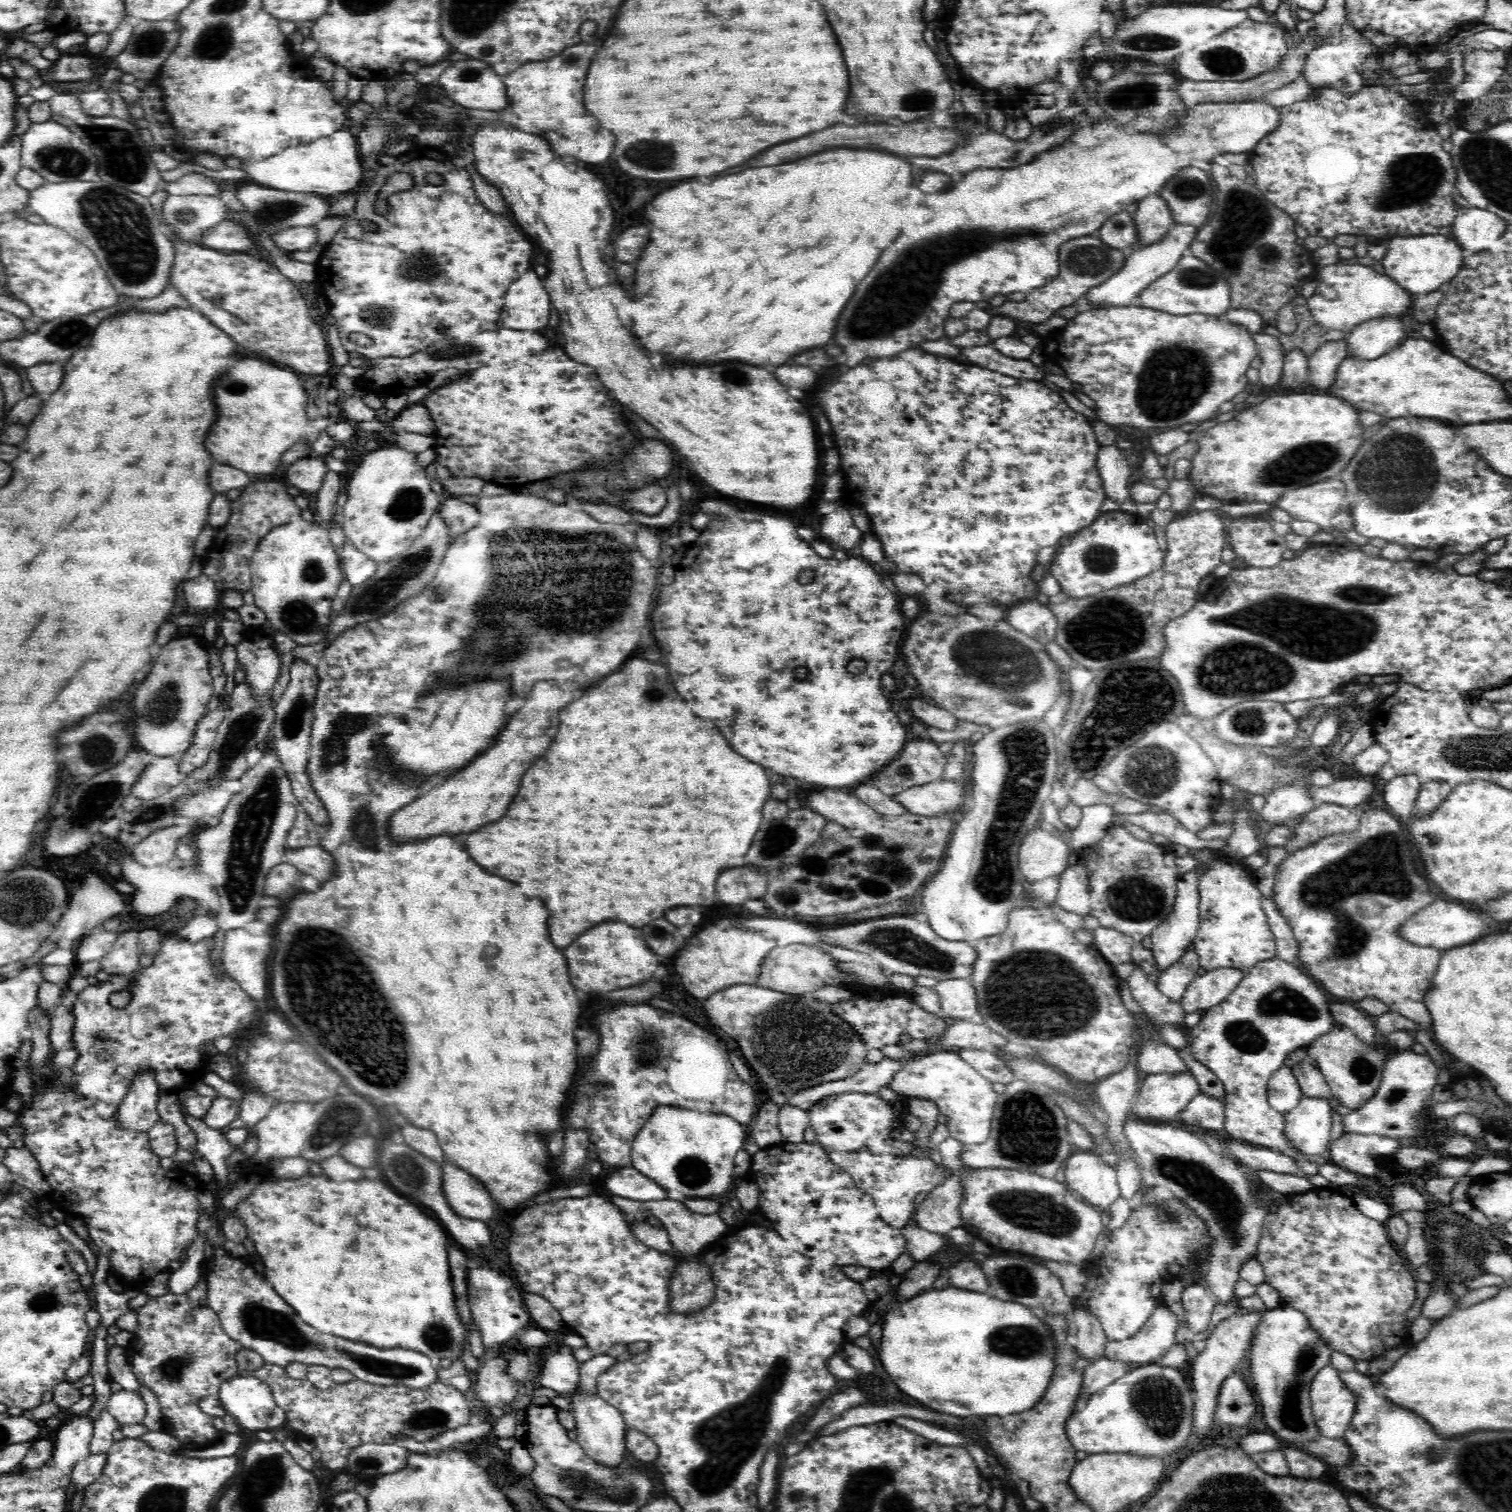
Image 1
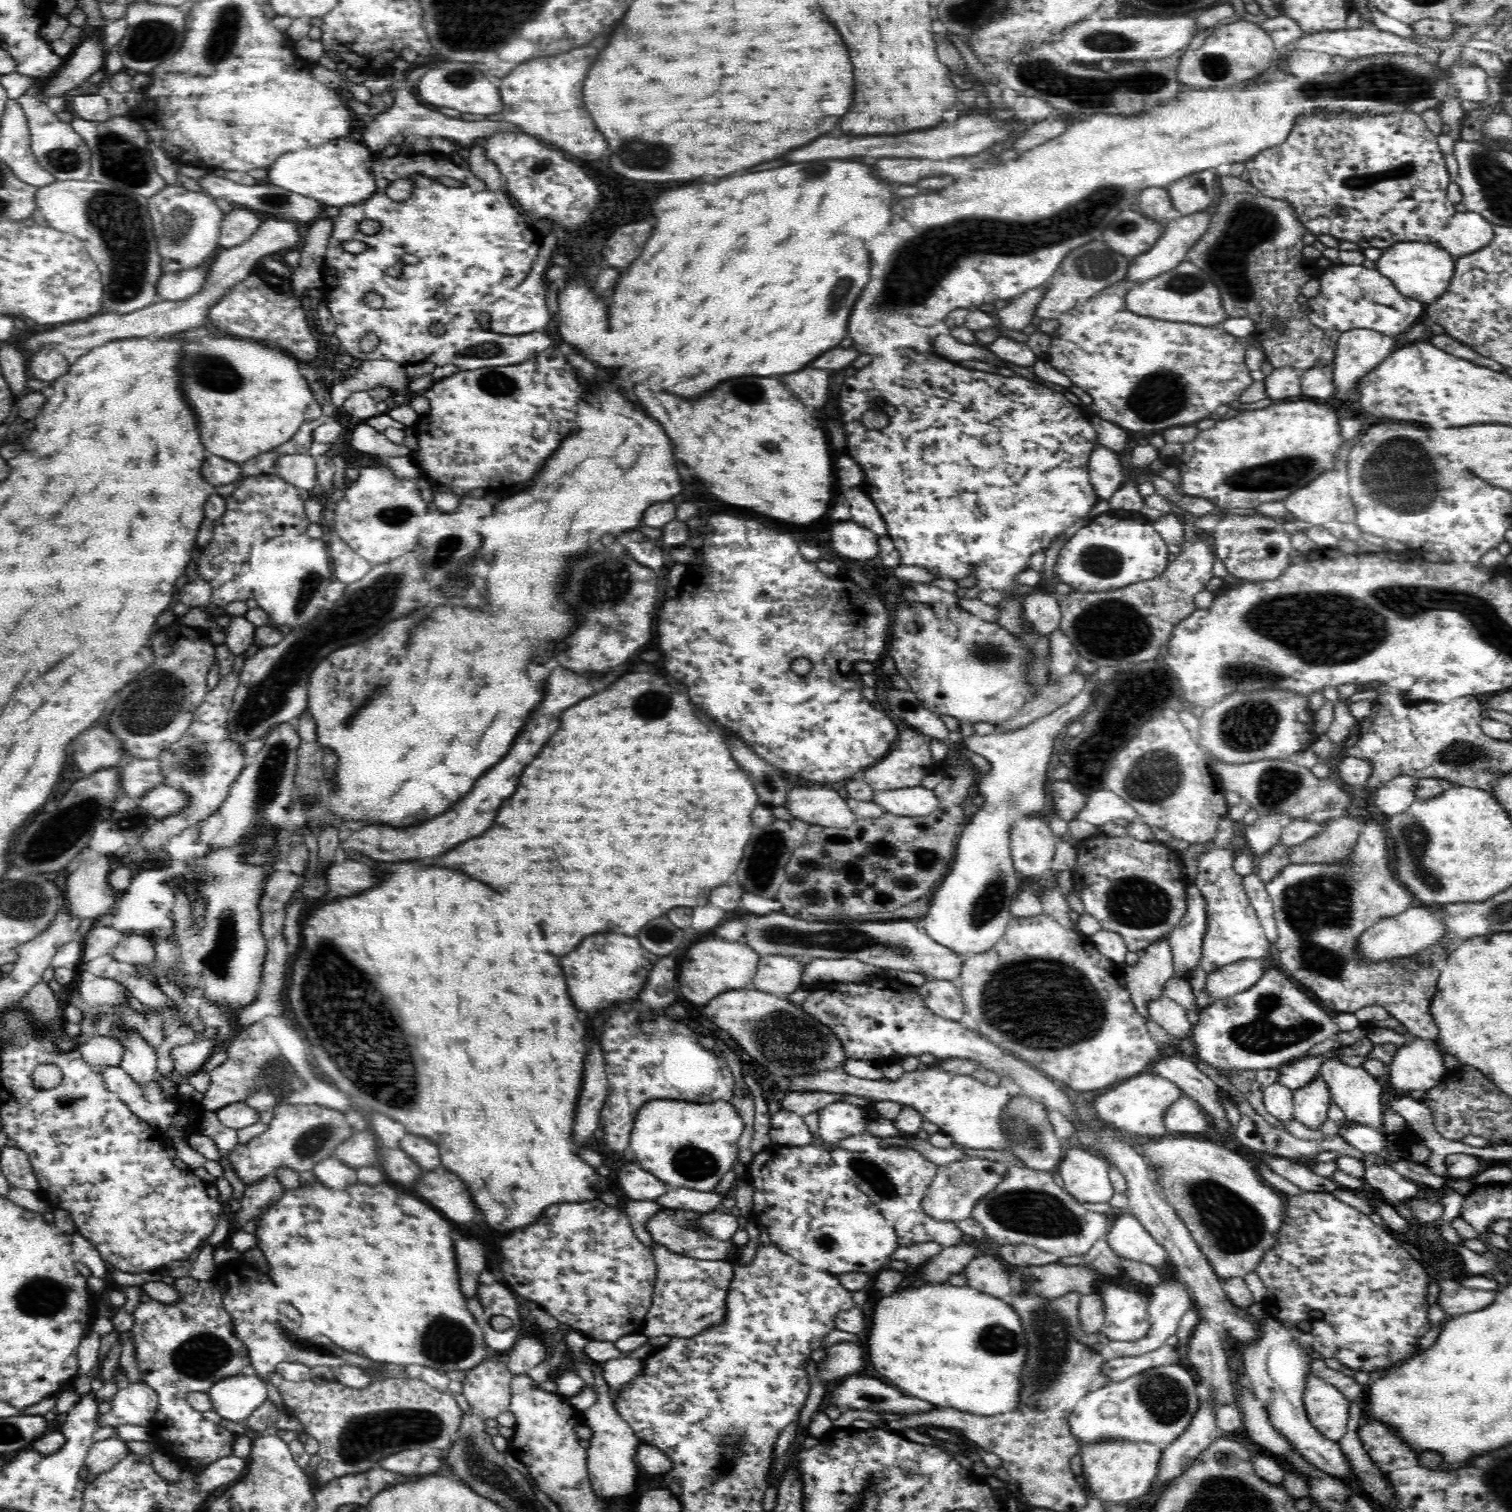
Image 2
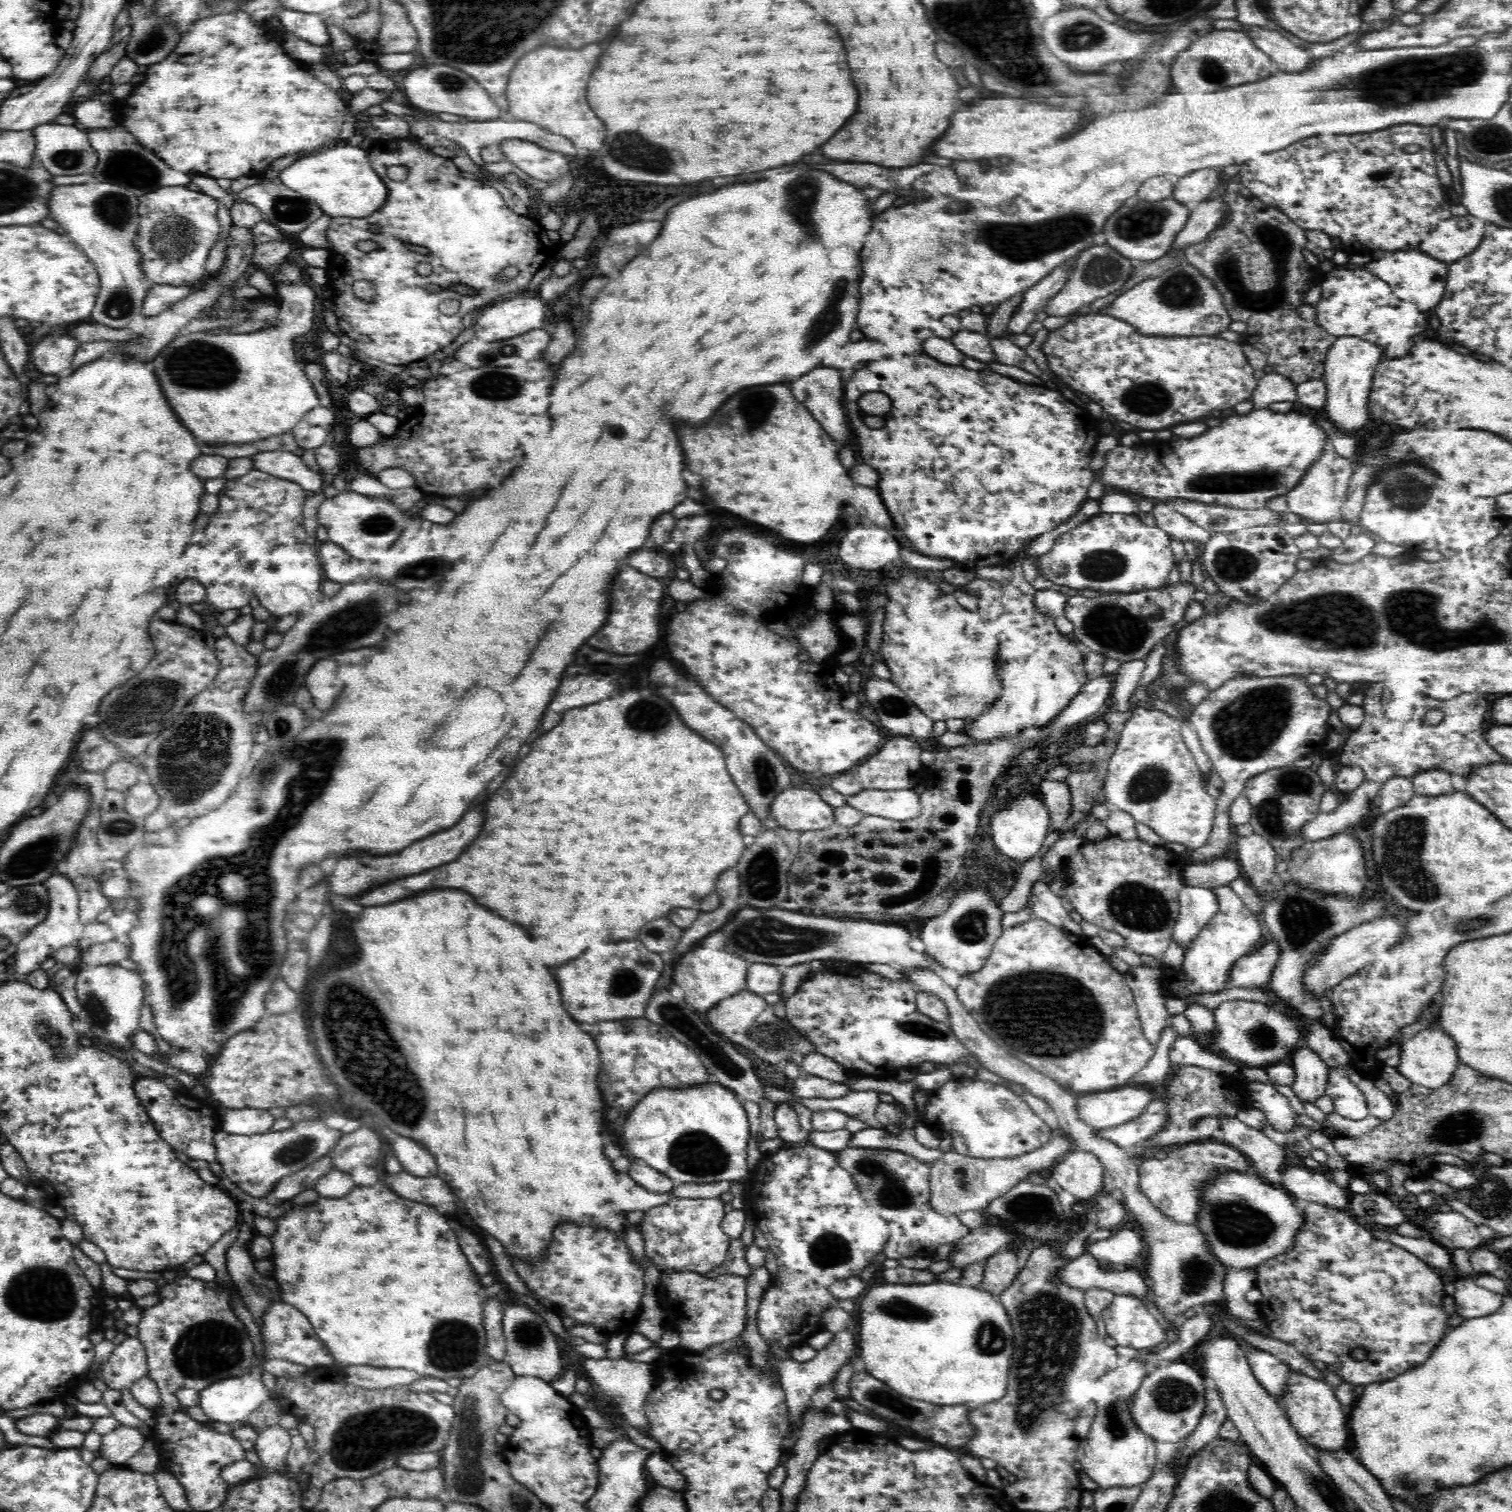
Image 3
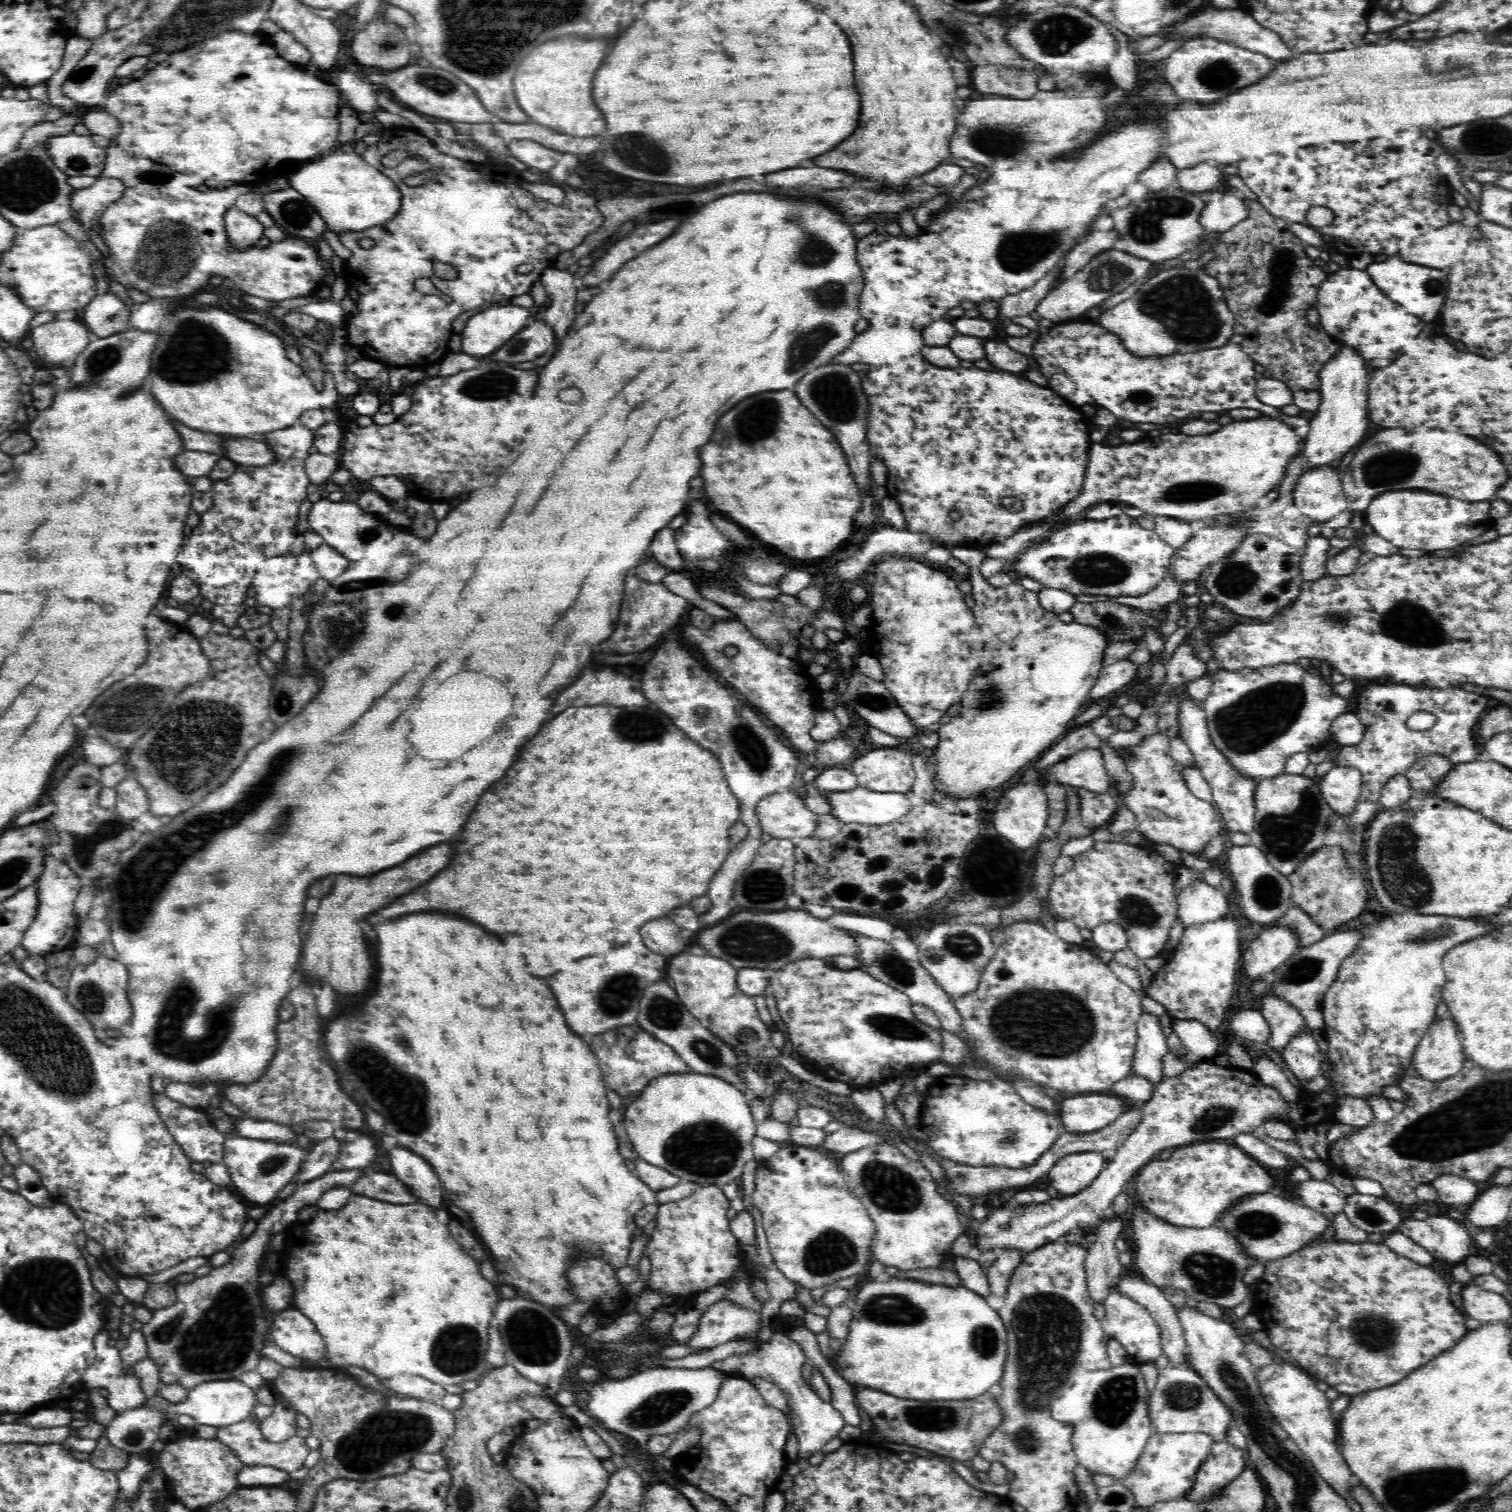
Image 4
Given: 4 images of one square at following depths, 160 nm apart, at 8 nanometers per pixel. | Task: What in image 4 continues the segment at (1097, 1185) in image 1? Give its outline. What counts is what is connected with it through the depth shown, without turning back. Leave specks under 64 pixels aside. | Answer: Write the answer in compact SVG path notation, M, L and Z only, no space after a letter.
M1082 1151L1060 1158L1048 1172L1050 1186L1065 1195L1078 1194L1088 1188L1106 1166L1108 1155Z

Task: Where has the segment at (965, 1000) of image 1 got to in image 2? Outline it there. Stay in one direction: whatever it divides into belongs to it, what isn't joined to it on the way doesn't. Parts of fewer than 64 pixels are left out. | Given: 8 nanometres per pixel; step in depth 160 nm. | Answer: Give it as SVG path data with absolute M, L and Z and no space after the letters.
M928 979L924 986L916 987L916 991L928 1009L938 1016L962 1020L965 1003L960 989L952 981Z

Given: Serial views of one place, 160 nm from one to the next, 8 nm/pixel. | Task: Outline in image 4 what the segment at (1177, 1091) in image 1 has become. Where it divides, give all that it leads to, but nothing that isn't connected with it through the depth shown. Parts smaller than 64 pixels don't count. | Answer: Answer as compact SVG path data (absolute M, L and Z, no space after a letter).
M1103 1092L1078 1094L1059 1101L1057 1116L1063 1131L1089 1133L1112 1124L1130 1107L1116 1095L1106 1095Z

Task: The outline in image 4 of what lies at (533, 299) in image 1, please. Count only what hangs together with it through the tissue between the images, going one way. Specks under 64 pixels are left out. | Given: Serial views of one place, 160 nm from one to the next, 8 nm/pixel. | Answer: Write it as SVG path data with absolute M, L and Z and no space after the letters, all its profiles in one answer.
M496 305L468 319L462 332L462 352L485 357L506 344L530 320L530 309L517 305Z

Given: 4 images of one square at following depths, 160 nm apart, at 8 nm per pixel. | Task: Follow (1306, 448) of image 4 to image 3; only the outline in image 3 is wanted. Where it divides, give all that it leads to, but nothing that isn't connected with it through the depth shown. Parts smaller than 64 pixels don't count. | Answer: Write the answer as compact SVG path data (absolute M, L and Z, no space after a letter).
M1337 337L1325 360L1323 381L1327 385L1326 412L1340 431L1352 434L1368 422L1368 400L1378 363L1384 358L1382 348L1360 337Z

